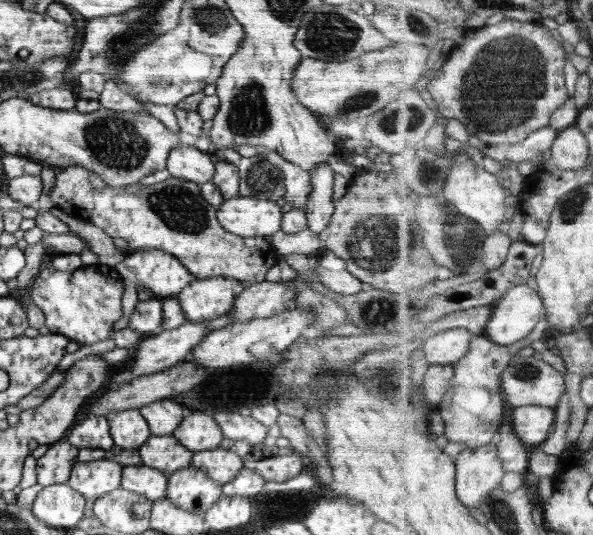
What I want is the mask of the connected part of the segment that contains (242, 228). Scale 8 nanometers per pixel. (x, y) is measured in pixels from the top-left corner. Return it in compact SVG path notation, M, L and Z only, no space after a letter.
M234 197L217 209L218 222L241 237L272 236L281 229L283 213L276 201Z

